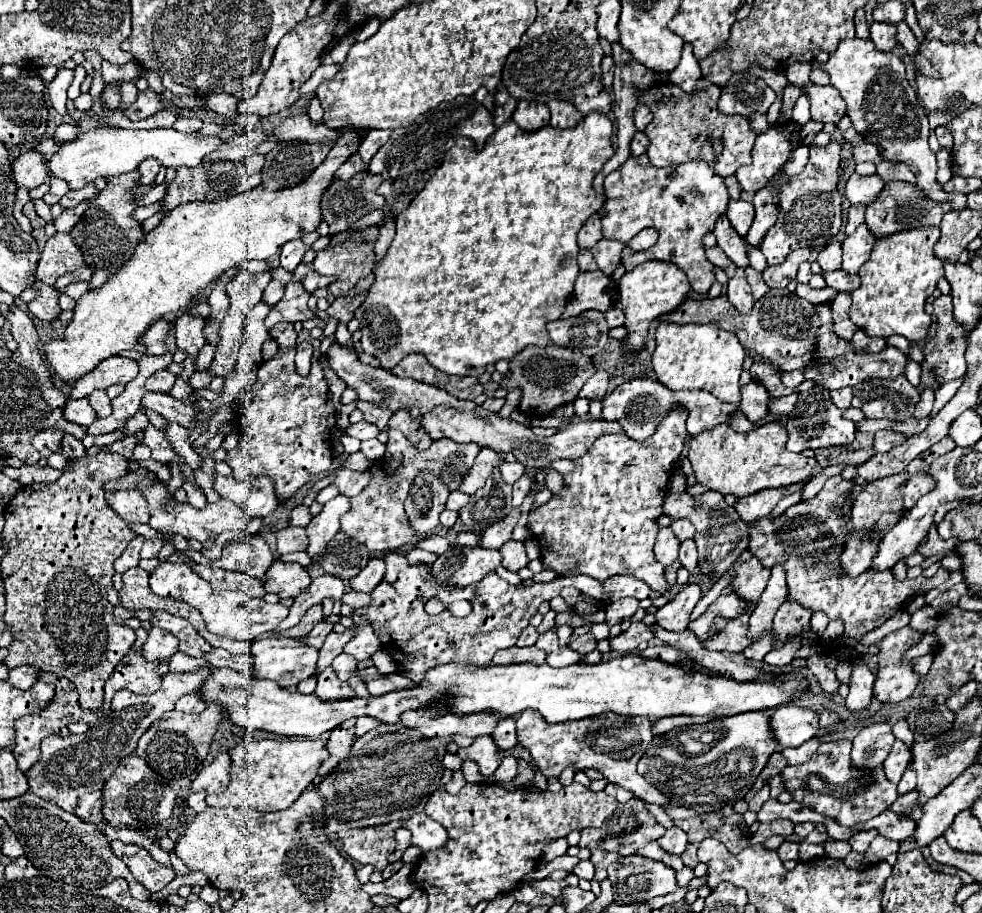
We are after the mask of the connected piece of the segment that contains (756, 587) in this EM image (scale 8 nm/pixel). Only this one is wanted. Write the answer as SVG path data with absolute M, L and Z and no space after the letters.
M749 550L743 552L743 562L737 560L727 572L733 574L729 588L733 588L739 598L745 598L745 602L759 600L771 574L771 570L761 566L761 562Z

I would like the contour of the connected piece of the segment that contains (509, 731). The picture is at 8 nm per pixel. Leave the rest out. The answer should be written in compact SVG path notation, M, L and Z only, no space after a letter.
M513 716L501 718L491 736L493 736L493 740L497 742L497 746L501 750L509 750L509 748L517 746L519 742L517 742L517 734L515 734L515 720L513 720Z

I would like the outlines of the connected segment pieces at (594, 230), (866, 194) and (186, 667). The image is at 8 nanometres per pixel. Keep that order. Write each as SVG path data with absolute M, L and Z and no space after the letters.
M593 214L585 224L583 228L579 230L579 236L577 236L577 242L579 242L579 248L593 248L597 240L601 240L603 234L601 234L601 218L599 214Z
M851 174L845 184L845 196L851 204L869 204L883 190L883 186L885 182L877 174L873 176Z
M177 652L171 660L169 660L169 672L191 672L199 666L205 666L203 658L189 658L187 654Z

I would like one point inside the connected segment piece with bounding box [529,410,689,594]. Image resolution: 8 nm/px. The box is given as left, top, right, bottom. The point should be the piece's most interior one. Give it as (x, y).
(603, 524)

